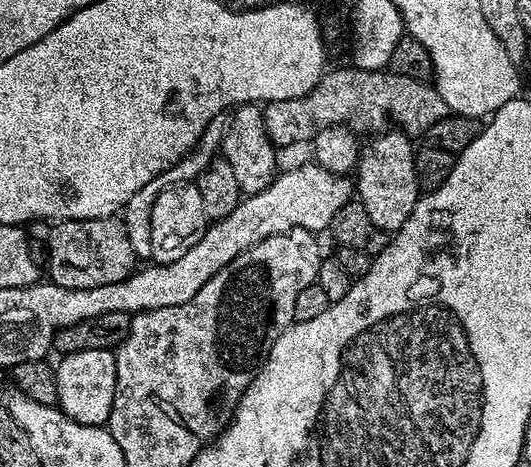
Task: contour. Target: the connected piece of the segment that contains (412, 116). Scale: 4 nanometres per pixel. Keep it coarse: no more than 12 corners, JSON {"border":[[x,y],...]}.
{"border":[[390,68],[329,69],[301,98],[263,107],[277,148],[331,126],[427,135],[431,81]]}

